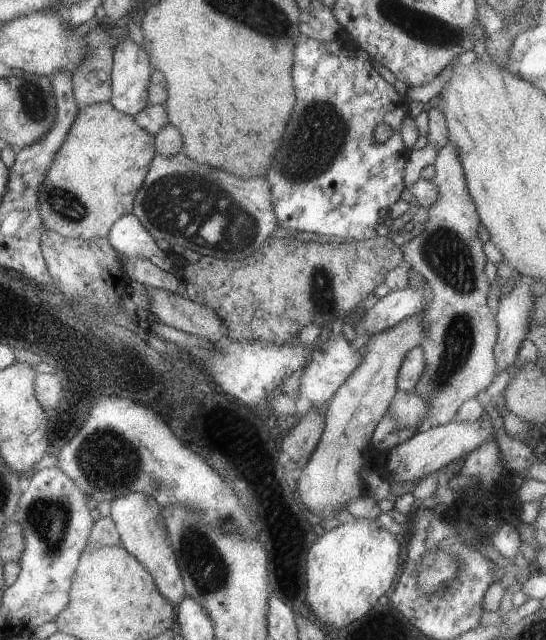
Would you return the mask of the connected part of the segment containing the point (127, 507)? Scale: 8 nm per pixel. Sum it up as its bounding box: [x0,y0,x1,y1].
[111,491,186,607]

